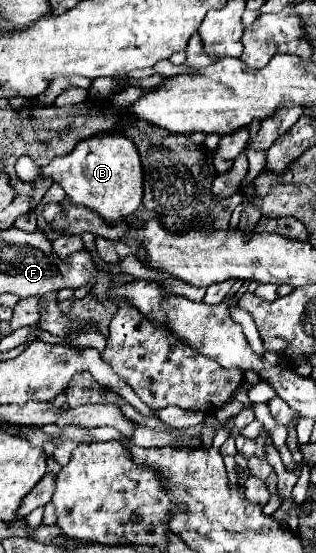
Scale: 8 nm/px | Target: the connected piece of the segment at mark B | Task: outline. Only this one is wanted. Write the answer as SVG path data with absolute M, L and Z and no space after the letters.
M98 133L82 139L72 153L54 157L44 167L44 173L62 185L72 203L96 211L106 223L126 219L126 215L132 215L142 203L144 171L136 145L124 133Z

